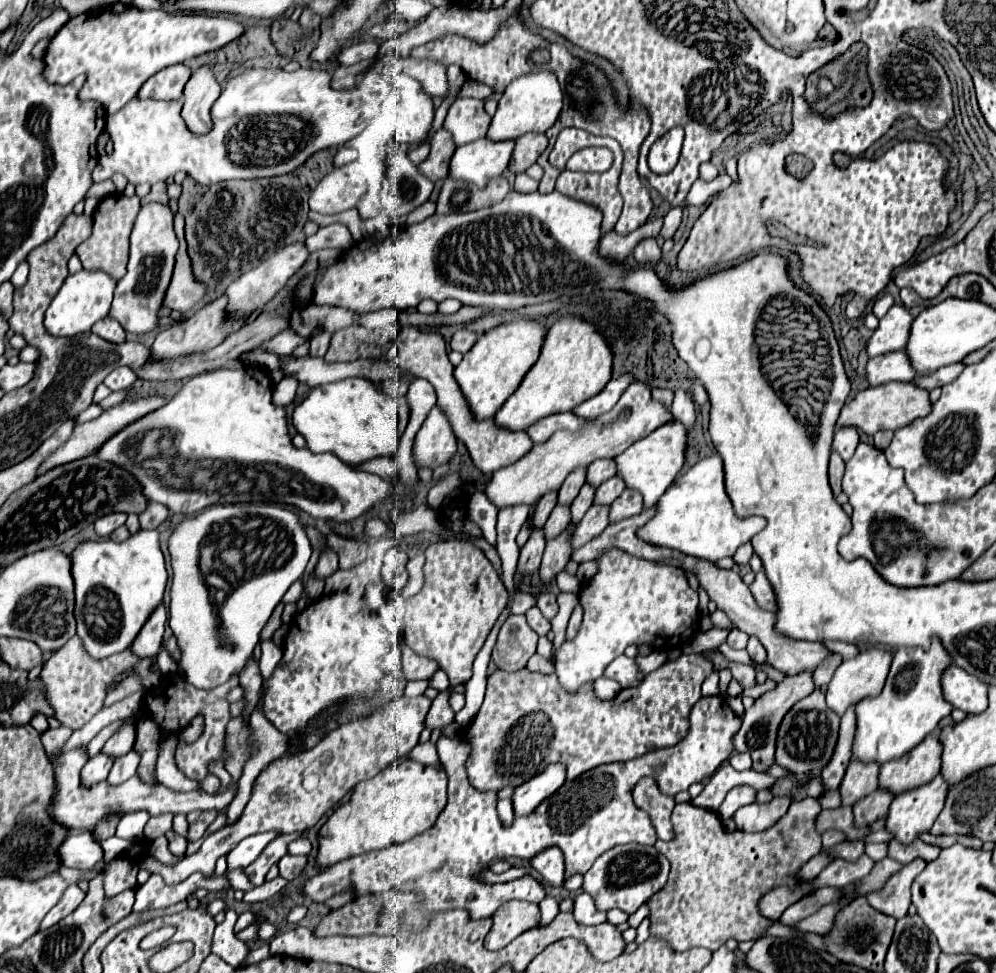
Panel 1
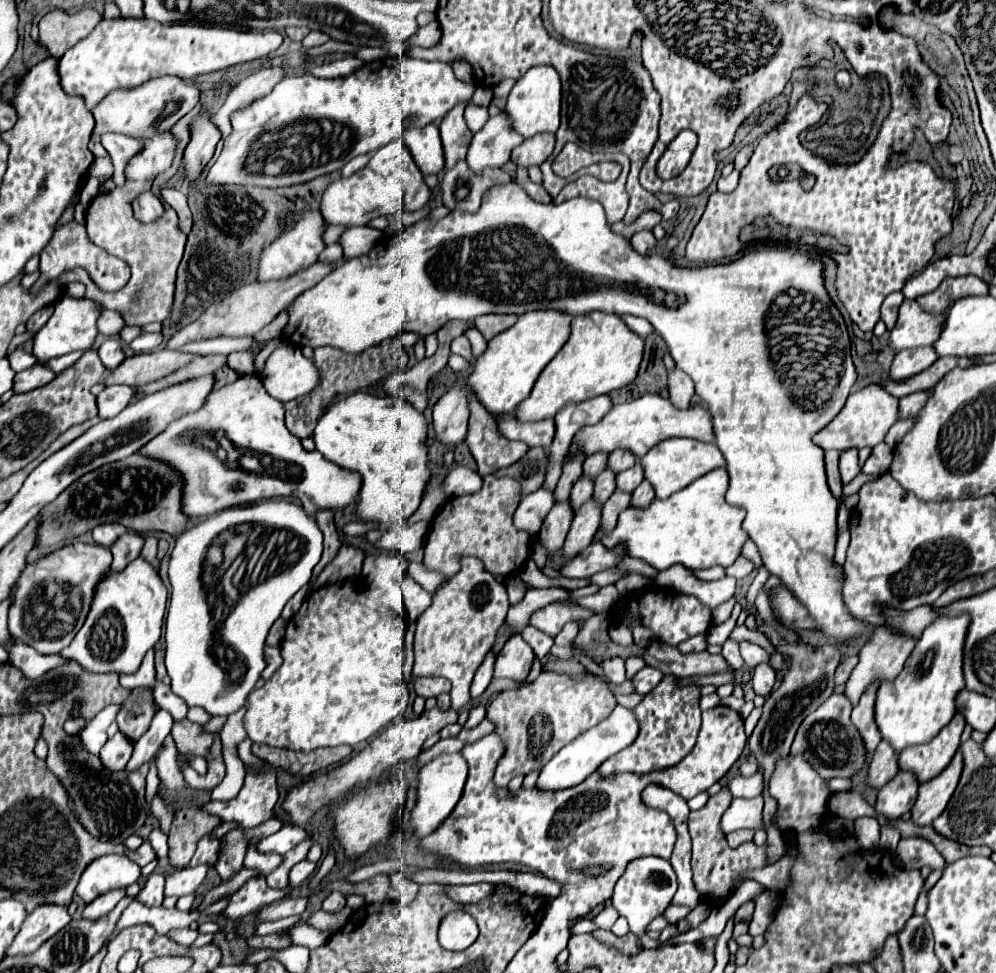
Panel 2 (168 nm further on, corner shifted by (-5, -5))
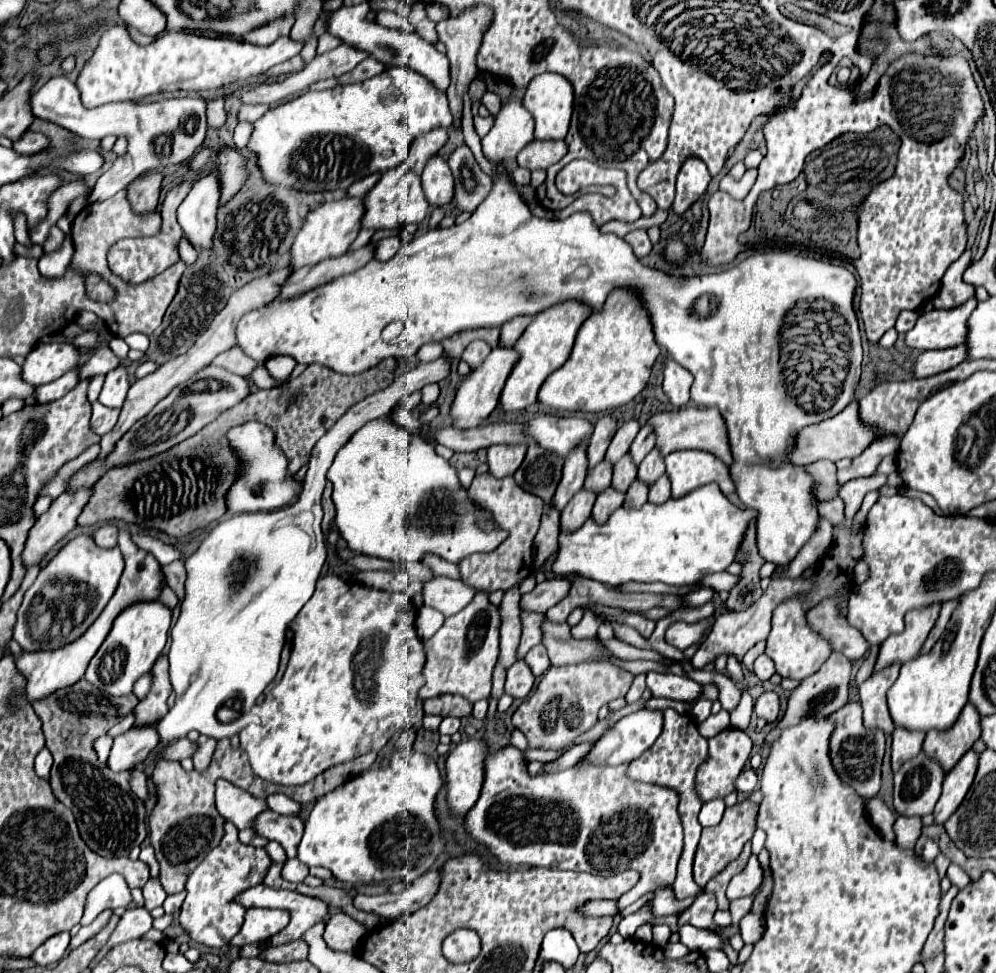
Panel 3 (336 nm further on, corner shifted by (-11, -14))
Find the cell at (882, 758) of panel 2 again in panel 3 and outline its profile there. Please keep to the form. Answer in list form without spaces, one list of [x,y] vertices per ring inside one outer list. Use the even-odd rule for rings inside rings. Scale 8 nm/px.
[[[899,726],[893,730],[893,746],[891,746],[891,766],[893,772],[901,768],[903,762],[917,756],[921,752],[921,742],[925,734],[913,734],[913,730],[901,730]]]

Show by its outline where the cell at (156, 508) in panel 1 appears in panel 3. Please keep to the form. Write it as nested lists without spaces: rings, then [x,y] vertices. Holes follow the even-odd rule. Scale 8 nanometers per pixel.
[[[171,562],[163,570],[167,574],[167,582],[169,582],[171,590],[183,602],[183,596],[185,596],[185,566],[183,566],[183,562]]]

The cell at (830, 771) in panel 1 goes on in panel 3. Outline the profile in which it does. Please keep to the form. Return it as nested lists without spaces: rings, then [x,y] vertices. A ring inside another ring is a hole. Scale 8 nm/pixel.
[[[893,664],[881,672],[871,674],[861,686],[859,686],[859,698],[863,706],[863,720],[869,728],[879,728],[885,734],[893,732],[893,720],[889,718],[887,710],[887,690],[897,680],[901,664]]]

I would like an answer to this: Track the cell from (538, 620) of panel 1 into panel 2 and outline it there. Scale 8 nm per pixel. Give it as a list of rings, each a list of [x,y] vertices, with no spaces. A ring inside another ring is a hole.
[[[527,625],[527,627],[521,631],[521,637],[533,647],[535,657],[539,657],[539,659],[543,659],[543,657],[549,653],[551,645],[553,645],[553,639],[547,637],[545,633],[539,633],[539,629],[533,629],[533,625]]]

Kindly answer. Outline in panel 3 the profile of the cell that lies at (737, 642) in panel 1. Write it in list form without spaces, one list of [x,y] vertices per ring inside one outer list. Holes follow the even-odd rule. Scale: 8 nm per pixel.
[[[761,654],[757,660],[755,660],[755,674],[759,680],[769,680],[773,674],[775,674],[775,666],[773,666],[773,660],[767,656],[767,654]]]

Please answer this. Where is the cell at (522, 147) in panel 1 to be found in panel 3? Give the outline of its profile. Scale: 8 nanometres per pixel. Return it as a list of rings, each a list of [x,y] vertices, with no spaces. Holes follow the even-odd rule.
[[[533,140],[529,142],[517,156],[521,168],[537,170],[549,168],[551,164],[559,162],[567,154],[565,140]]]

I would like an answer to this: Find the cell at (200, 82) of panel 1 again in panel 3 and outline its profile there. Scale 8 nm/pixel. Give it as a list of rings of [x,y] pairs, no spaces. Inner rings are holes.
[[[213,174],[201,176],[177,210],[177,222],[183,236],[197,250],[213,250],[219,194],[221,188],[217,178]]]

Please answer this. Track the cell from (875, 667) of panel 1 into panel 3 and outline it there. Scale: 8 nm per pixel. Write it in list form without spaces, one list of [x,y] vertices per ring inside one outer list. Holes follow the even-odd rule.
[[[925,606],[925,610],[909,610],[905,614],[905,630],[889,636],[879,650],[875,672],[891,666],[893,662],[907,662],[917,658],[925,638],[939,618],[941,606]]]

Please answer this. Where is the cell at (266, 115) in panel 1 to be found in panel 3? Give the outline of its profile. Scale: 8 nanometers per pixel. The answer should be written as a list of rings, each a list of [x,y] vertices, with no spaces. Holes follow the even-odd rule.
[[[393,66],[369,80],[361,80],[349,86],[335,86],[323,92],[305,92],[303,96],[287,104],[267,110],[255,122],[255,132],[249,140],[249,150],[257,154],[259,168],[263,170],[265,180],[271,184],[291,186],[295,190],[305,192],[337,188],[347,190],[353,182],[369,174],[385,172],[405,162],[409,144],[419,134],[427,134],[433,128],[447,128],[451,124],[453,116],[449,110],[447,96],[437,88],[429,86],[429,82],[421,74],[405,66]]]

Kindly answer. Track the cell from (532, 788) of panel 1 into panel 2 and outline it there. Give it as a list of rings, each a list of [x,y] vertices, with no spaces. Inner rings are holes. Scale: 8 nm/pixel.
[[[617,705],[613,709],[613,713],[601,721],[599,725],[591,727],[589,731],[581,733],[575,741],[571,741],[569,745],[565,745],[545,767],[543,771],[539,773],[539,779],[537,779],[537,789],[543,789],[543,791],[559,791],[559,789],[567,789],[567,787],[575,787],[579,785],[587,775],[591,775],[607,757],[619,753],[621,749],[625,749],[627,745],[631,745],[631,741],[635,741],[637,737],[637,731],[639,731],[639,725],[637,725],[637,719],[633,717],[631,709],[625,709],[621,705]]]

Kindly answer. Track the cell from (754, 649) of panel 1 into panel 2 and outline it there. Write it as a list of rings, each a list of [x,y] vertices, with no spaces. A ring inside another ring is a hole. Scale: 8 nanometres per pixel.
[[[759,663],[755,667],[755,673],[753,673],[753,689],[755,689],[755,693],[769,695],[773,685],[775,685],[775,671],[771,669],[769,663]]]

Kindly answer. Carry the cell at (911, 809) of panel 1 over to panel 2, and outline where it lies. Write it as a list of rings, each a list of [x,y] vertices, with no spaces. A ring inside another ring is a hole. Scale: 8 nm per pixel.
[[[961,751],[955,753],[953,761],[931,781],[919,785],[919,793],[915,799],[915,805],[911,809],[911,821],[919,827],[931,825],[935,817],[943,813],[947,807],[957,783],[959,783],[959,773],[963,769],[963,757]]]

